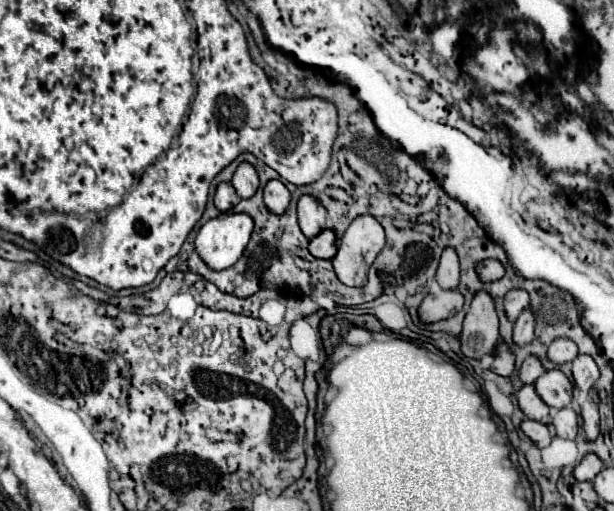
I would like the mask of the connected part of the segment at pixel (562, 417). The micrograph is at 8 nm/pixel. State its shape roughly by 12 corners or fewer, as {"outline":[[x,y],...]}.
{"outline":[[556,411],[552,425],[562,439],[576,439],[578,415]]}

